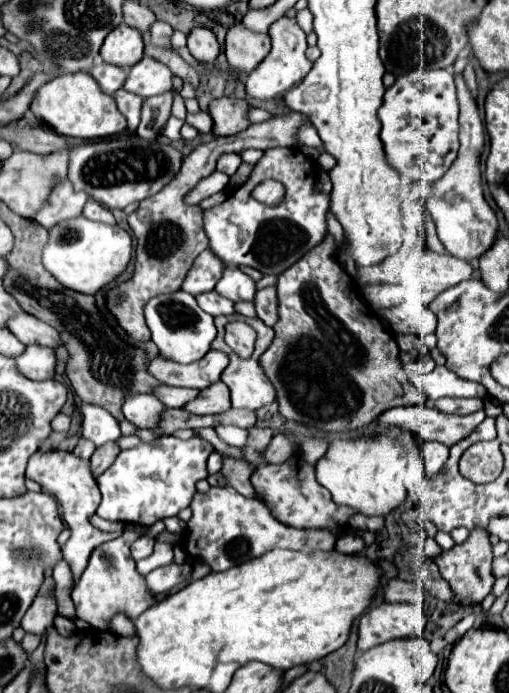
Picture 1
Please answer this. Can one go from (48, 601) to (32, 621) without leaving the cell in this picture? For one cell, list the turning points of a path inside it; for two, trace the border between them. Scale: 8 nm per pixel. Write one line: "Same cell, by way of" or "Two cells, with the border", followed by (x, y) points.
Same cell, by way of (39, 611)

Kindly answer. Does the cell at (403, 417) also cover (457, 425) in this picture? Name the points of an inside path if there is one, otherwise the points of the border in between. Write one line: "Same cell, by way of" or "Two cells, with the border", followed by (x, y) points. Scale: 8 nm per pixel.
Same cell, by way of (404, 416)

